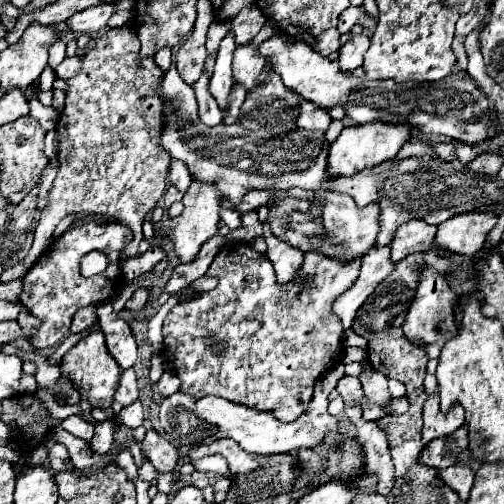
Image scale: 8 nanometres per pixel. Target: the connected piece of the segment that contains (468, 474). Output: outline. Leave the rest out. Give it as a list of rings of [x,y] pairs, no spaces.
[[[449,466],[445,470],[437,470],[437,476],[459,494],[461,500],[469,498],[471,486],[473,486],[473,470],[469,466]]]

